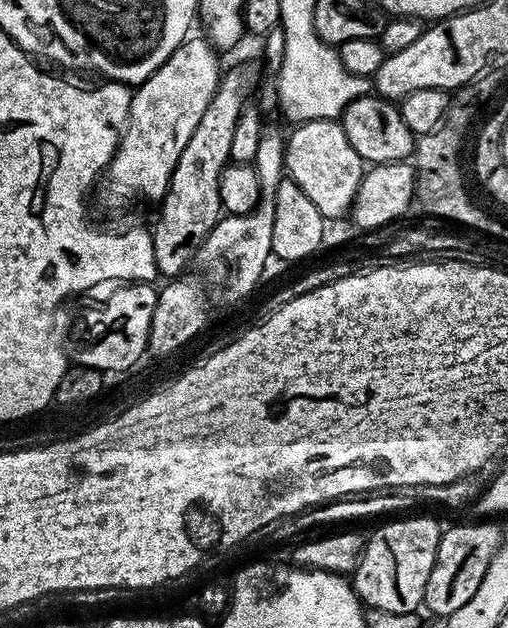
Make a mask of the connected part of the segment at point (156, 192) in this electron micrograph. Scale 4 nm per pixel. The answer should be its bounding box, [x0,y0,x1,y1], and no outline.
[98,38,222,211]

